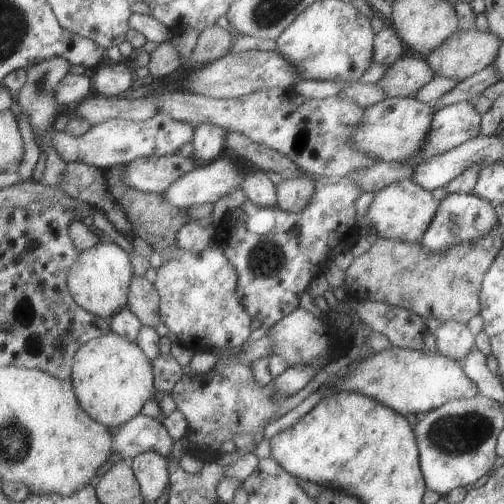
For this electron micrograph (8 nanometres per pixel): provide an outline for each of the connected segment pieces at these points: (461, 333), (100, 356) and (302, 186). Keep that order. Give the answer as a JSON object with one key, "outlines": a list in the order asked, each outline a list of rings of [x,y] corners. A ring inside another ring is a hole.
{"outlines":[[[[454,320],[442,322],[440,328],[433,332],[437,341],[437,350],[442,355],[462,362],[475,346],[474,334],[468,329],[467,324]]],[[[110,331],[90,340],[75,353],[71,382],[78,403],[106,427],[122,427],[135,418],[156,392],[153,365],[136,342]]],[[[308,176],[283,179],[275,188],[277,206],[282,211],[296,213],[309,204],[315,190],[315,180]]]]}

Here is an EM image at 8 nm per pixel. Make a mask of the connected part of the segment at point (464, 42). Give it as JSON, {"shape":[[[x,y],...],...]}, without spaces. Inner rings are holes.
{"shape":[[[474,28],[462,31],[459,29],[450,35],[440,47],[437,47],[436,50],[430,53],[426,61],[430,64],[435,76],[452,78],[460,82],[492,65],[498,57],[502,42],[490,30],[480,31],[478,28]]]}

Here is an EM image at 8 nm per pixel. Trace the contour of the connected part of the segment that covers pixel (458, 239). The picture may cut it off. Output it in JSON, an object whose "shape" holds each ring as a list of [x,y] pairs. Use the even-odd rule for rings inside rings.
{"shape":[[[453,193],[439,203],[436,216],[426,230],[421,246],[428,251],[441,252],[448,248],[470,243],[487,236],[499,223],[492,203],[473,193]]]}

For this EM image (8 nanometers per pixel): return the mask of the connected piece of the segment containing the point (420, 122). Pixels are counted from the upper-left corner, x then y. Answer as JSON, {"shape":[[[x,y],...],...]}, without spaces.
{"shape":[[[387,97],[365,109],[363,122],[352,136],[353,145],[378,161],[403,162],[423,150],[431,132],[432,104],[408,97]]]}

